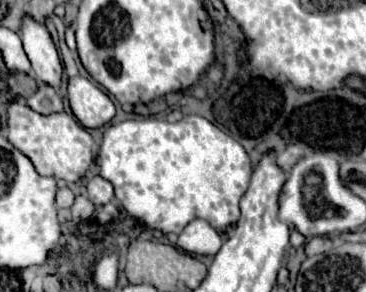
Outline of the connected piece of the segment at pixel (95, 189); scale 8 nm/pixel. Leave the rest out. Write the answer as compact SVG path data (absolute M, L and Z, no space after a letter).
M92 176L86 184L86 196L94 206L102 206L114 198L114 188L102 176Z

